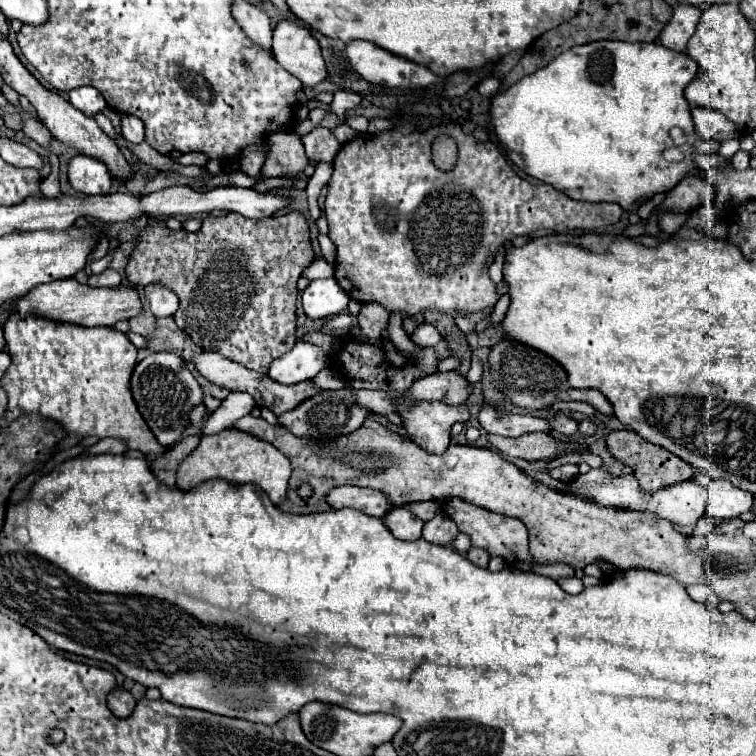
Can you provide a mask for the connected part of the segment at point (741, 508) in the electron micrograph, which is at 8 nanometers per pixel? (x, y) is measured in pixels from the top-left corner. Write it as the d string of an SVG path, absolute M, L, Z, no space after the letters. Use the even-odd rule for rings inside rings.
M712 480L708 486L708 514L716 520L736 518L744 512L752 512L754 494L736 488L726 480Z

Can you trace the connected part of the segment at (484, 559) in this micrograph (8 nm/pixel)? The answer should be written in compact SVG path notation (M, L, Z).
M472 546L472 548L468 550L468 560L470 560L470 562L474 562L476 566L480 566L480 568L486 568L486 566L488 566L488 562L490 562L490 556L486 554L486 550Z

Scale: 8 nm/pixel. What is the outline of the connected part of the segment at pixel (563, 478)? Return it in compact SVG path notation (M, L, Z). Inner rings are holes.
M566 464L566 466L560 466L556 470L550 472L550 476L554 480L560 480L560 482L570 482L574 476L578 476L578 466L576 464Z

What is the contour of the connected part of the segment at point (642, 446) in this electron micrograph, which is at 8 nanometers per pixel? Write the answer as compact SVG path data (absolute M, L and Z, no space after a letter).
M614 430L610 432L608 436L608 450L618 458L622 460L624 464L632 466L634 468L634 476L640 480L640 486L644 492L648 494L654 494L658 490L664 490L664 486L672 486L672 484L678 484L678 482L684 482L684 480L690 480L696 470L686 464L684 460L680 460L678 456L670 454L668 450L664 450L662 446L656 446L656 444L650 444L646 442L644 438L640 438L636 432L628 432L628 430Z

